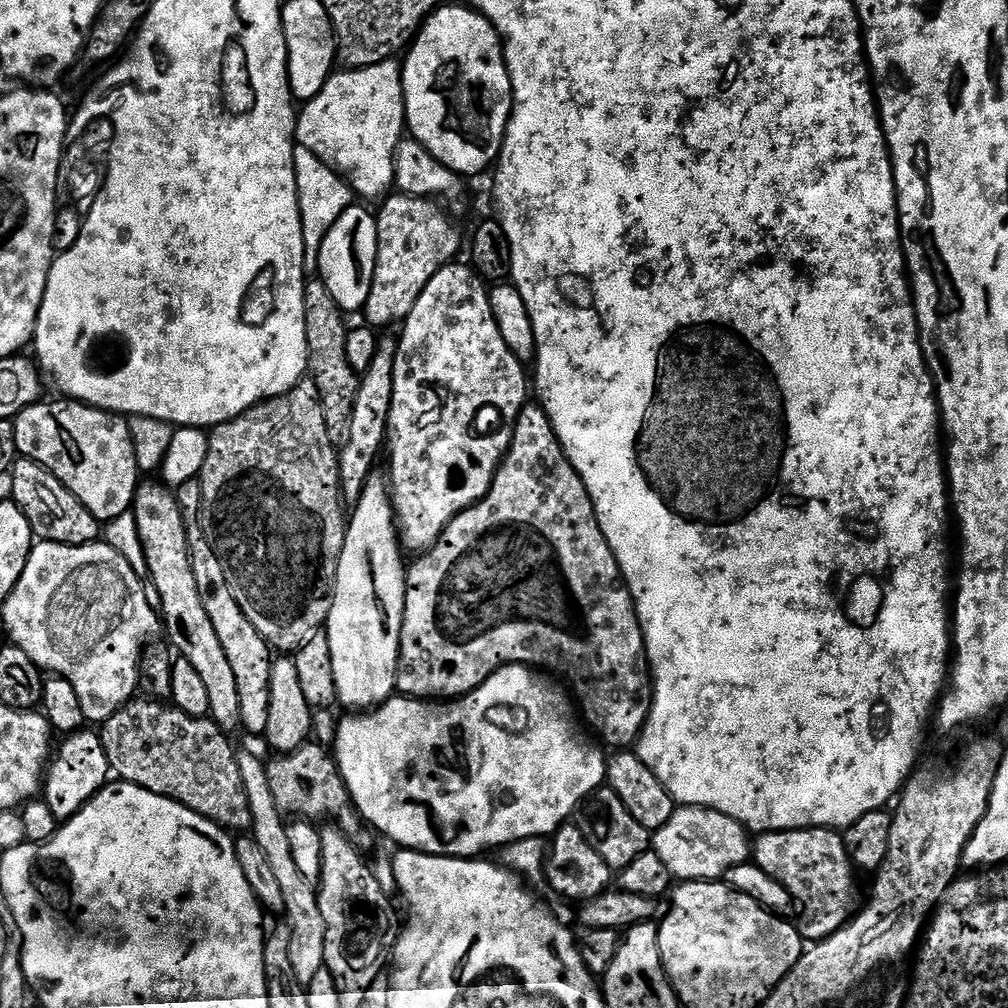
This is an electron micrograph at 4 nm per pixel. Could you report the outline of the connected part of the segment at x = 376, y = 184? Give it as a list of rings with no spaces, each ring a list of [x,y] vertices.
[[[399,59],[383,60],[365,68],[336,70],[320,93],[299,109],[296,139],[299,147],[310,149],[323,164],[340,173],[357,197],[379,201],[393,191],[396,183],[396,151],[406,136],[405,114],[404,70]]]

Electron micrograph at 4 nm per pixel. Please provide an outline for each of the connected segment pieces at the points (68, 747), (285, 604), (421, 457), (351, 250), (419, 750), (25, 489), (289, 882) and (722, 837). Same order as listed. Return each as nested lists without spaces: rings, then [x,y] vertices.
[[[81,730],[65,735],[64,740],[59,741],[54,755],[46,769],[46,775],[42,785],[42,798],[50,806],[54,818],[58,822],[72,820],[101,792],[104,785],[109,783],[110,769],[106,750],[102,746],[102,738],[99,731]]]
[[[305,378],[292,387],[286,394],[275,396],[269,400],[263,400],[260,404],[256,404],[253,408],[248,408],[240,416],[235,416],[233,420],[228,420],[224,424],[218,424],[211,429],[209,440],[209,453],[206,454],[205,465],[202,466],[199,474],[200,489],[202,490],[202,514],[200,515],[200,525],[204,527],[206,538],[210,542],[210,546],[214,550],[214,554],[218,554],[218,558],[222,562],[222,566],[226,570],[226,578],[228,579],[228,589],[234,594],[234,598],[238,598],[238,606],[242,606],[242,614],[246,614],[246,618],[250,618],[250,622],[254,622],[254,630],[258,630],[258,634],[262,634],[262,638],[270,645],[277,653],[280,654],[295,654],[300,648],[306,646],[308,642],[313,641],[314,636],[318,634],[328,623],[328,615],[330,614],[330,606],[332,605],[332,587],[336,585],[336,575],[338,574],[338,558],[342,554],[342,546],[344,545],[344,536],[348,532],[346,523],[346,501],[340,491],[340,457],[338,455],[337,445],[334,443],[334,438],[328,432],[326,426],[326,418],[322,410],[322,402],[320,401],[320,391],[316,385],[316,381],[311,378]]]
[[[453,262],[446,264],[430,278],[426,290],[414,302],[414,310],[402,321],[404,333],[399,333],[396,345],[396,361],[394,362],[394,398],[390,406],[390,418],[388,419],[388,435],[386,437],[386,456],[388,452],[388,472],[387,479],[390,481],[390,491],[392,494],[392,506],[396,509],[396,522],[400,533],[401,545],[409,553],[423,554],[428,549],[436,545],[437,538],[444,533],[446,526],[458,514],[462,514],[470,506],[474,506],[482,497],[488,494],[492,479],[496,477],[496,471],[500,469],[500,464],[504,461],[504,455],[508,452],[508,447],[512,444],[513,429],[508,428],[500,420],[495,420],[492,415],[497,412],[502,419],[508,422],[515,422],[520,416],[520,412],[530,400],[530,376],[524,373],[525,365],[502,342],[502,334],[498,330],[498,322],[492,313],[489,289],[485,281],[467,263]]]
[[[347,208],[334,222],[330,234],[322,242],[320,251],[320,271],[318,279],[330,290],[334,302],[338,302],[341,312],[359,313],[370,298],[370,286],[374,282],[374,270],[378,258],[378,226],[376,217],[364,208]]]
[[[502,664],[497,672],[490,674],[490,678],[486,678],[482,686],[467,692],[465,696],[452,698],[447,702],[425,702],[419,698],[396,694],[379,708],[364,710],[359,714],[348,714],[344,721],[336,724],[334,755],[336,765],[340,768],[342,778],[348,787],[348,793],[352,795],[352,803],[356,811],[369,825],[372,823],[382,835],[389,836],[394,843],[400,844],[396,846],[404,850],[425,852],[427,856],[476,858],[483,853],[480,852],[483,848],[500,850],[526,838],[551,837],[559,828],[564,827],[573,819],[572,811],[580,803],[583,805],[605,783],[608,762],[605,749],[589,735],[585,725],[578,719],[577,709],[568,708],[569,693],[567,691],[564,693],[558,685],[551,684],[547,679],[551,680],[547,675],[533,670],[529,665]]]
[[[17,459],[10,469],[12,492],[10,498],[20,507],[26,520],[30,522],[33,537],[37,541],[49,540],[55,544],[94,544],[101,539],[102,524],[58,482],[58,478],[42,465],[35,464],[33,460]]]
[[[238,755],[238,770],[242,770],[242,786],[246,786],[246,798],[250,798],[250,814],[252,826],[250,835],[262,846],[270,867],[278,878],[278,886],[282,886],[281,898],[284,899],[283,911],[288,912],[286,927],[290,934],[290,962],[294,966],[294,974],[298,982],[305,986],[314,979],[314,974],[324,966],[326,950],[326,922],[322,922],[322,910],[317,889],[302,878],[298,866],[294,862],[294,854],[290,850],[288,824],[284,813],[278,810],[278,802],[274,802],[274,793],[270,790],[268,765],[256,756]]]
[[[677,807],[675,814],[658,829],[650,840],[651,847],[666,862],[670,874],[677,881],[719,881],[727,877],[728,871],[739,864],[749,863],[754,848],[750,843],[750,832],[734,818],[709,808]]]

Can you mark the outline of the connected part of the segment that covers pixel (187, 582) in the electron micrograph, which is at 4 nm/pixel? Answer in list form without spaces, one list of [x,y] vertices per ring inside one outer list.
[[[147,480],[137,487],[130,515],[136,519],[138,538],[146,554],[147,579],[158,590],[158,610],[162,615],[163,631],[168,631],[167,643],[175,649],[179,659],[190,662],[190,666],[194,666],[195,672],[202,678],[206,694],[210,697],[211,719],[224,732],[239,733],[238,685],[234,679],[234,669],[222,651],[222,642],[218,642],[218,633],[206,615],[206,606],[202,606],[202,594],[198,594],[198,582],[194,578],[188,545],[188,527],[180,503],[176,501],[176,492],[168,484],[155,484]]]

